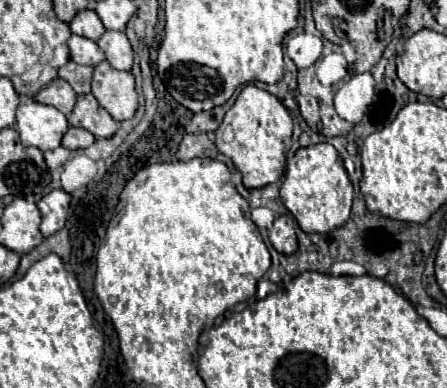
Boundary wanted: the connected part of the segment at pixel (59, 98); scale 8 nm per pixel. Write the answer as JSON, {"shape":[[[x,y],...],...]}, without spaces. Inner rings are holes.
{"shape":[[[55,79],[49,87],[41,89],[35,95],[35,101],[43,103],[43,105],[51,105],[51,107],[59,109],[65,115],[69,115],[73,111],[75,99],[77,99],[77,95],[75,95],[73,87],[67,81],[63,81],[63,79]]]}

